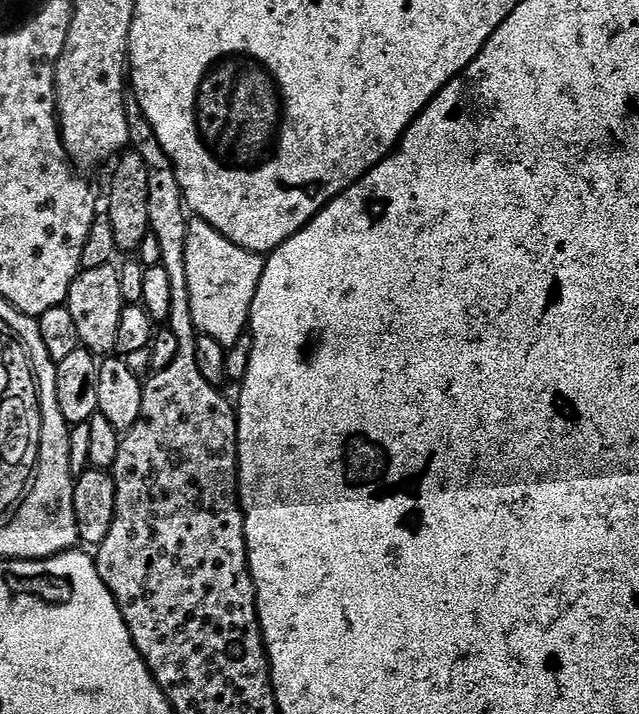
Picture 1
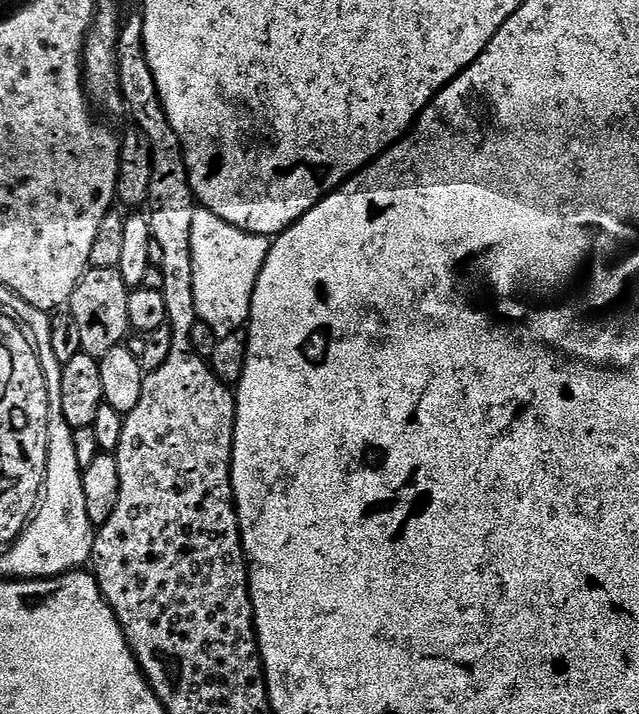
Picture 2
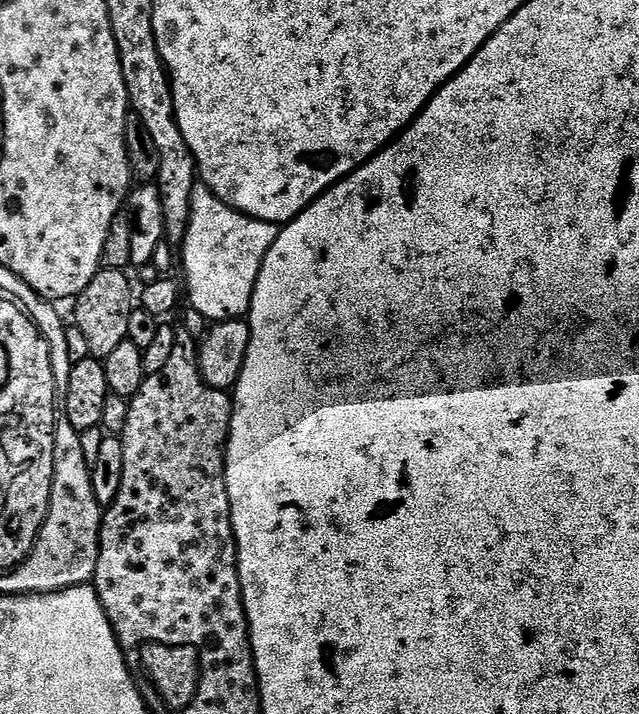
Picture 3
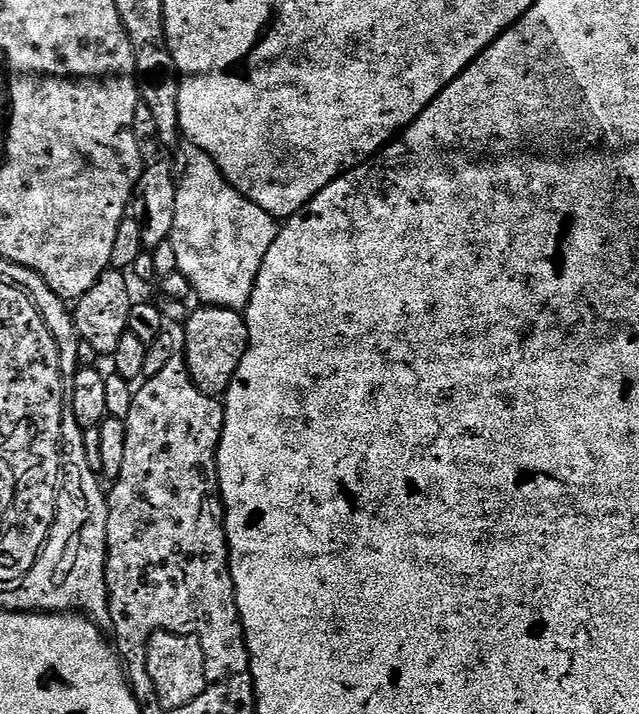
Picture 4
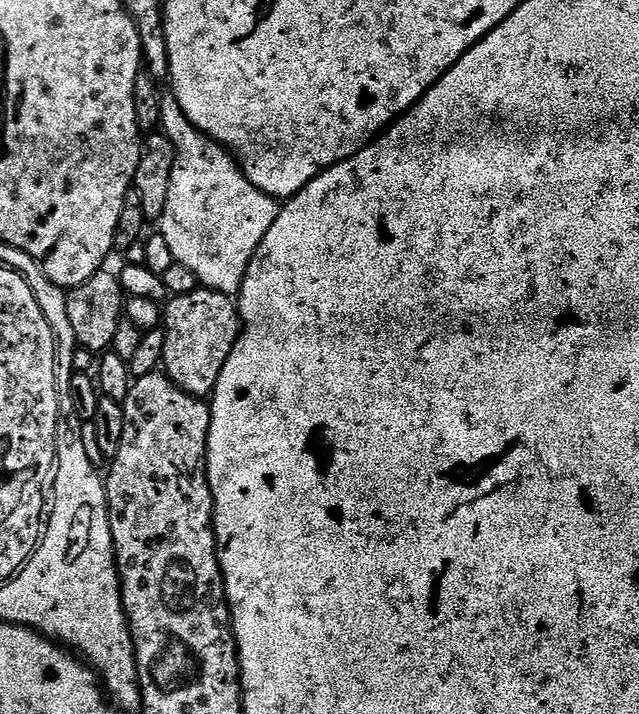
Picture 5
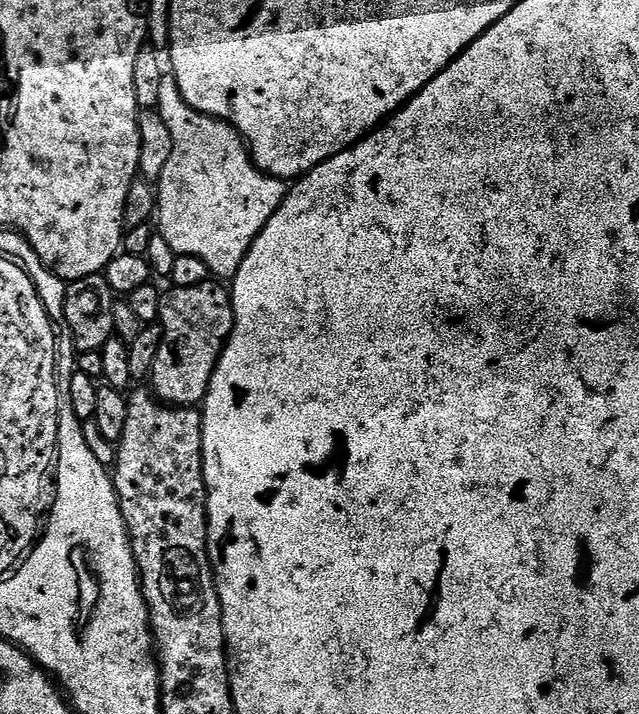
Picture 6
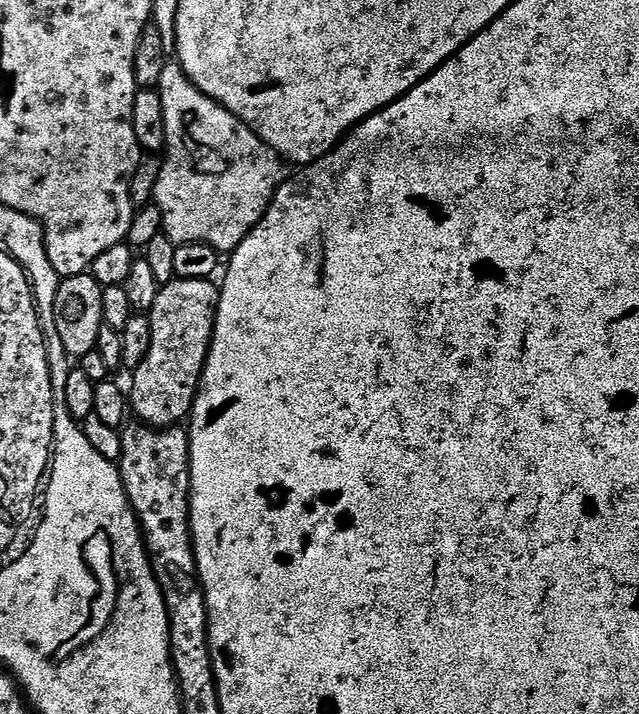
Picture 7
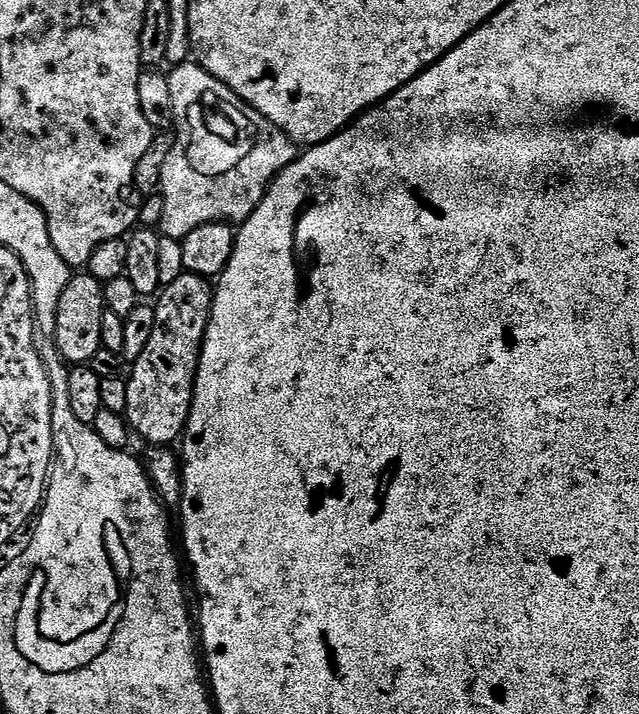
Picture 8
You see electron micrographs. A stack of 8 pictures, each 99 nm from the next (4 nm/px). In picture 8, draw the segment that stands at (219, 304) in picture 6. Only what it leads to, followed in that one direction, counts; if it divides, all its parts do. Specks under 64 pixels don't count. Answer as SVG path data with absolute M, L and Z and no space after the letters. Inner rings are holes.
M192 272L184 274L163 285L155 301L154 328L150 340L140 357L131 365L132 373L127 373L128 389L126 390L126 419L132 428L145 440L148 446L172 446L183 437L188 426L192 395L196 389L196 371L200 365L200 351L204 345L204 335L208 329L208 320L212 317L212 298L214 288L203 276Z

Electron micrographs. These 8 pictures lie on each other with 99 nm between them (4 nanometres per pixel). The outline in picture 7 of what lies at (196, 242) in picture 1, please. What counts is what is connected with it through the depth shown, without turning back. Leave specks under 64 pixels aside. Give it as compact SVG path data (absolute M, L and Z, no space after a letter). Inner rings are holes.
M169 62L162 70L158 91L166 122L166 151L162 156L154 202L162 210L163 233L175 245L205 240L215 246L217 252L231 254L248 237L250 230L258 226L276 189L284 183L285 161L245 120L240 120L220 101L206 95L179 62Z

